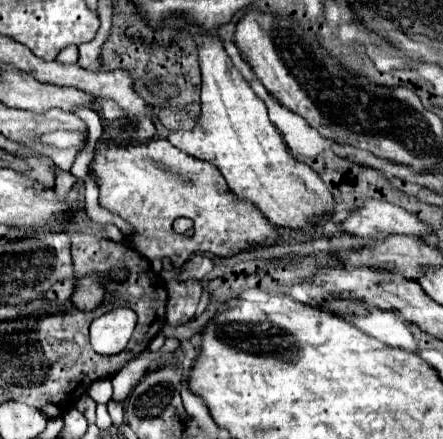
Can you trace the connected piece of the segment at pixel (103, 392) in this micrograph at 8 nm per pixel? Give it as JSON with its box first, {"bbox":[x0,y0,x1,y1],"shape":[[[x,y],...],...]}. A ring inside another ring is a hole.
{"bbox":[87,380,113,404],"shape":[[[97,380],[97,384],[91,384],[89,392],[87,392],[97,404],[107,404],[111,400],[113,388],[111,388],[111,380]]]}

